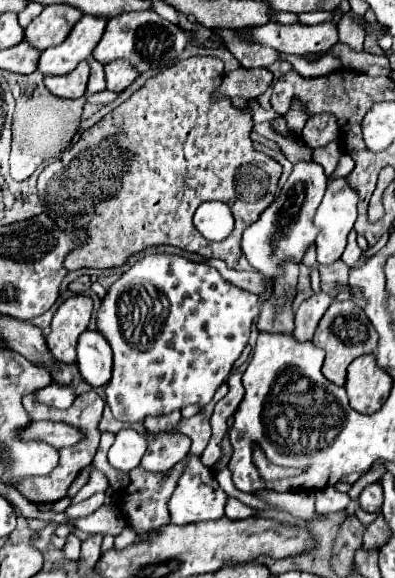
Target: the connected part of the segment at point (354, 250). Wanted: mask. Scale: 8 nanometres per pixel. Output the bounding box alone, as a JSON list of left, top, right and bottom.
[343,231,361,267]

